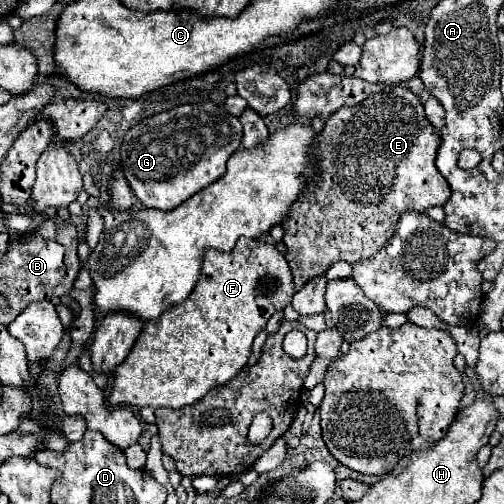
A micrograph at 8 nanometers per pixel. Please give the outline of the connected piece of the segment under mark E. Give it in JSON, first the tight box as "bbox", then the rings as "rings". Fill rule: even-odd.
{"bbox":[283,86,451,290],"rings":[[[393,86],[387,92],[373,94],[353,108],[339,108],[325,120],[323,130],[313,140],[311,152],[319,168],[301,190],[301,196],[291,204],[289,218],[283,222],[283,244],[287,248],[285,258],[295,276],[295,290],[313,276],[325,274],[337,260],[355,264],[357,260],[373,258],[373,254],[393,236],[401,212],[425,212],[431,206],[447,204],[451,188],[435,166],[439,144],[439,130],[435,130],[427,120],[423,102],[405,86]]]}

